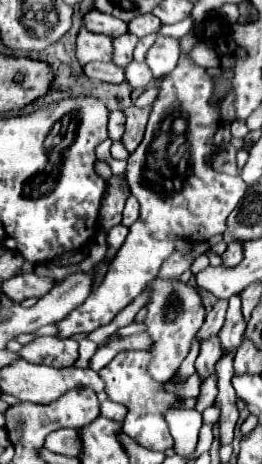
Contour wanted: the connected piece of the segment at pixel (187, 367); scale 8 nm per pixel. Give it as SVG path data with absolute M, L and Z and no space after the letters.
M194 341L194 343L192 343L192 351L188 353L188 357L182 361L180 369L176 371L176 373L180 373L180 377L190 377L190 375L194 373L194 361L196 361L196 357L198 357L198 351L200 351L200 347L196 347L196 341Z

